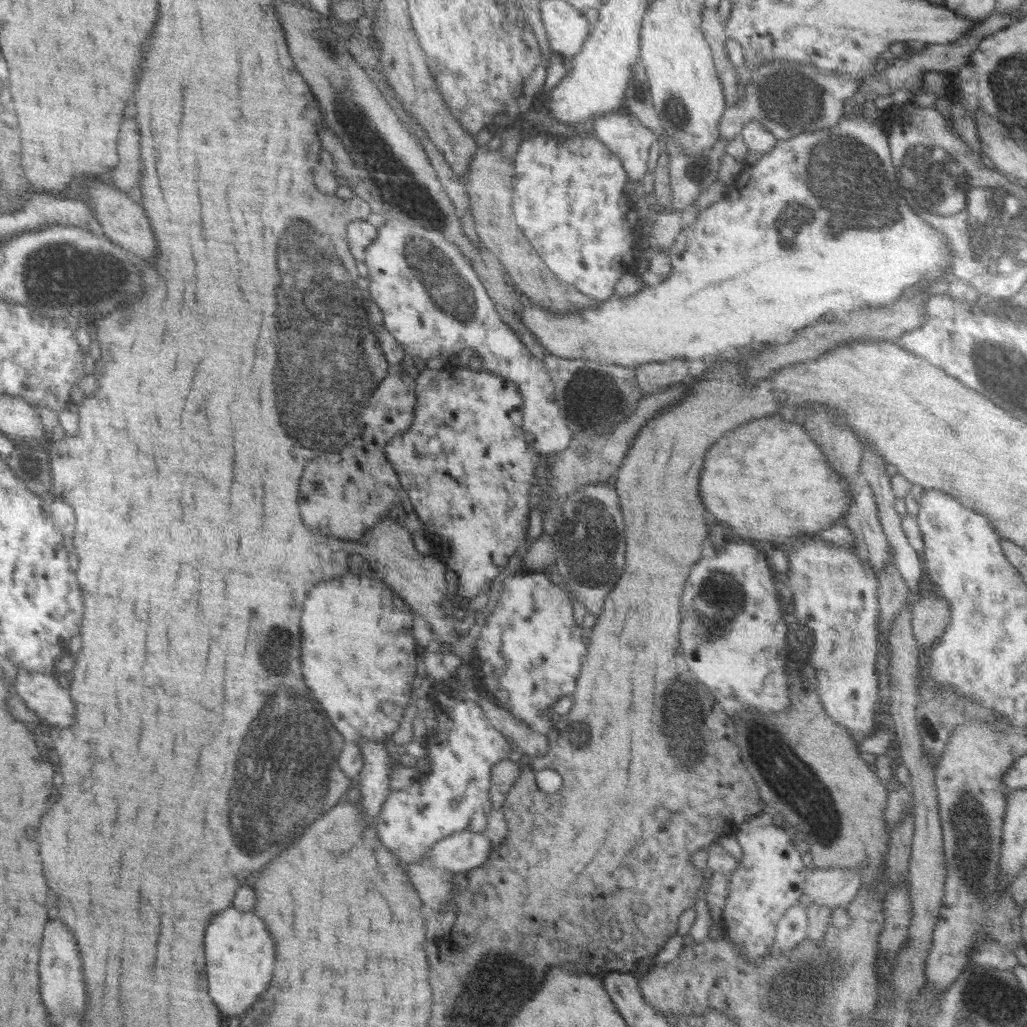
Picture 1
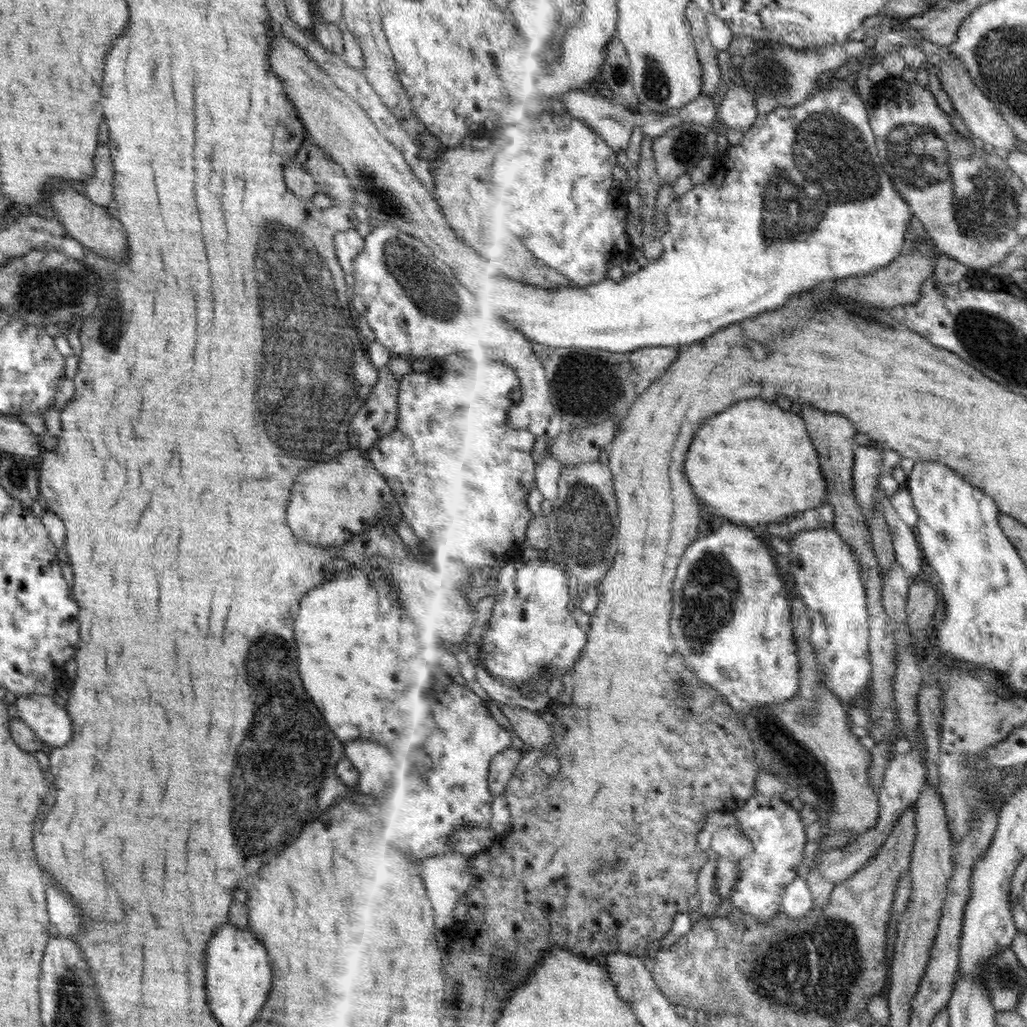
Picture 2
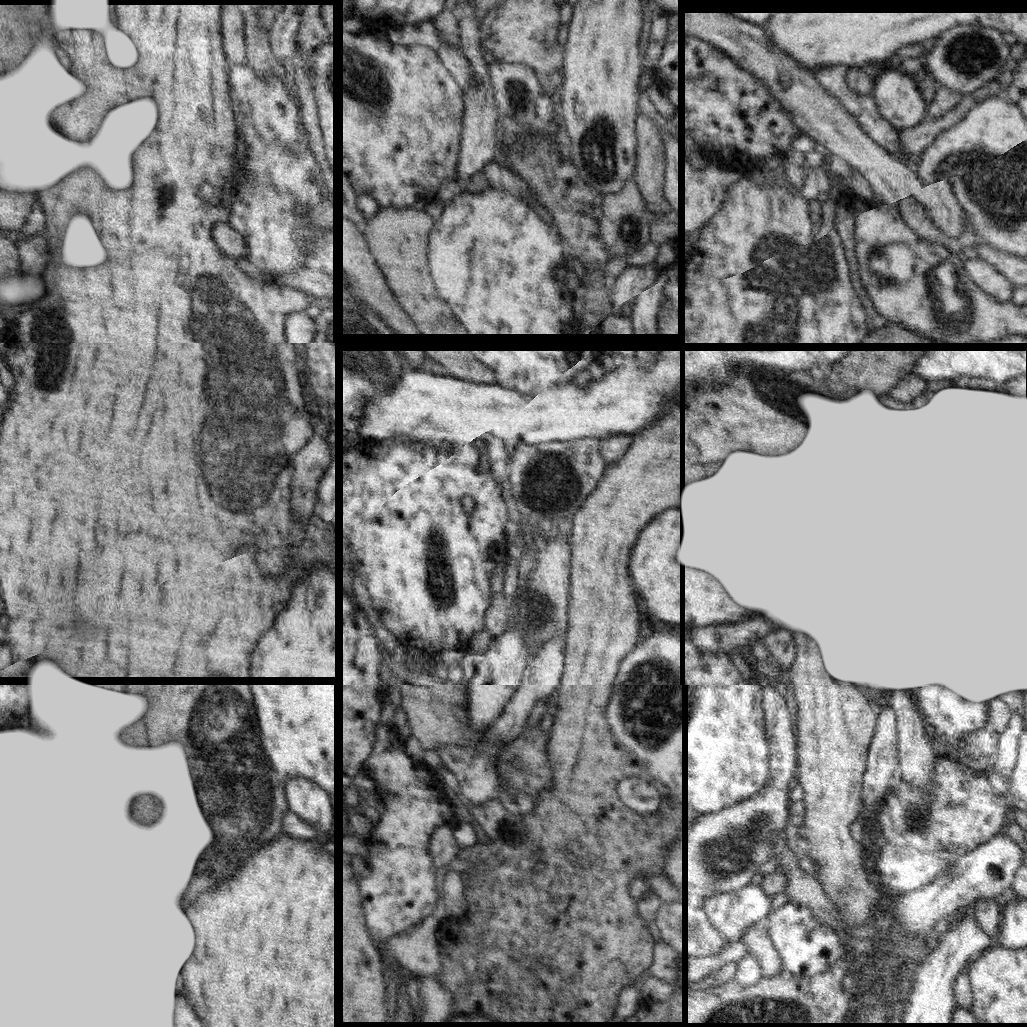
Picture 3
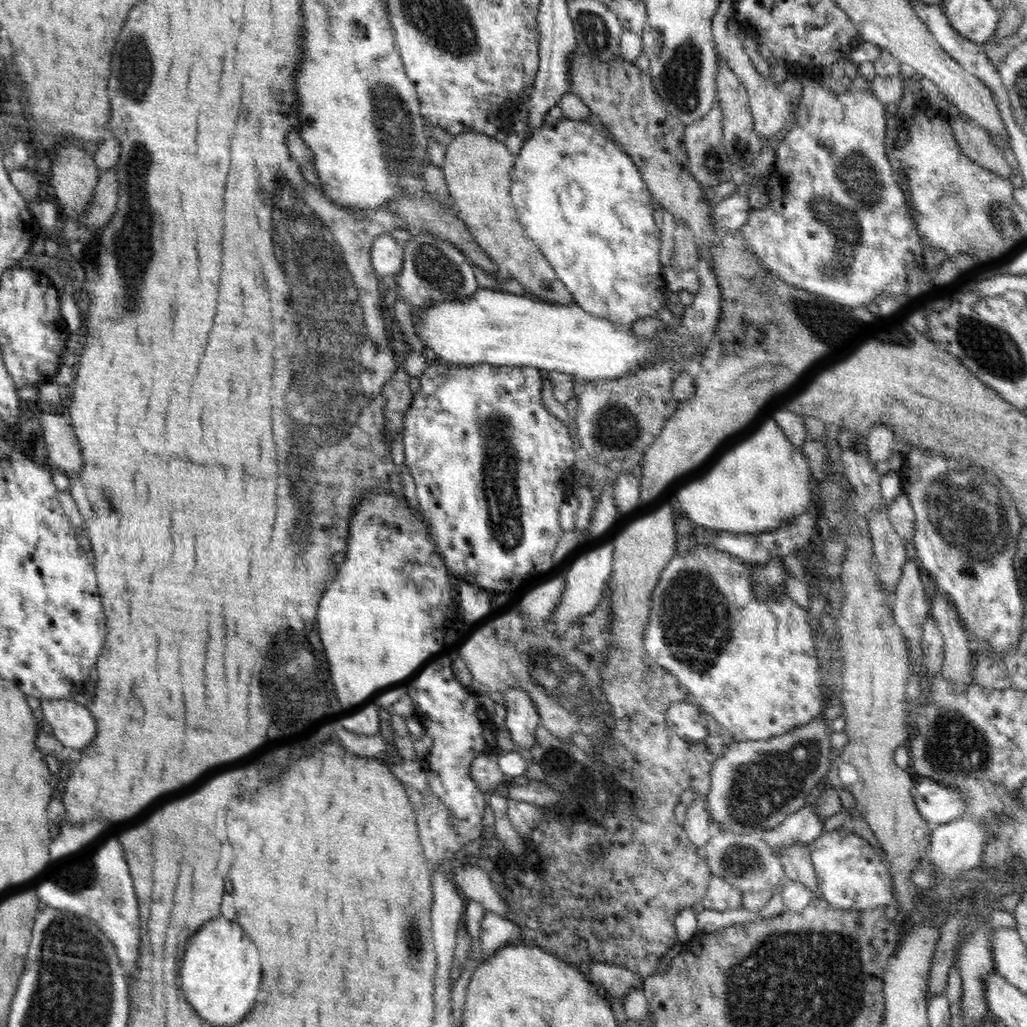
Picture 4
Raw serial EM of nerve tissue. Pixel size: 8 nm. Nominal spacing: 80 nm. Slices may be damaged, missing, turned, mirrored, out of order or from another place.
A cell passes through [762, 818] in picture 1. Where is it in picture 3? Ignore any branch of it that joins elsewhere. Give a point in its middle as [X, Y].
[731, 913]

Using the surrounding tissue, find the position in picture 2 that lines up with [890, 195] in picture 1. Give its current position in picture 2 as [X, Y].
[873, 172]

